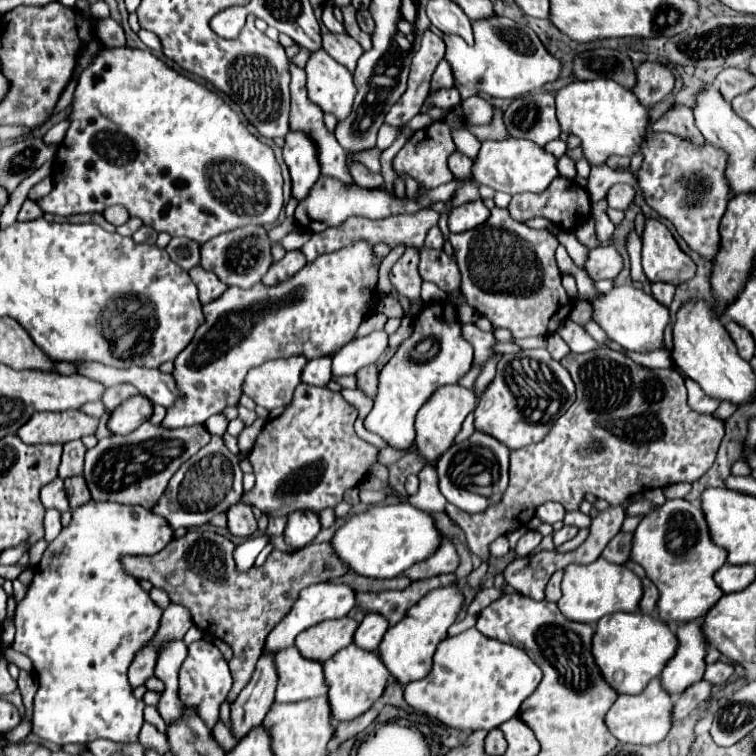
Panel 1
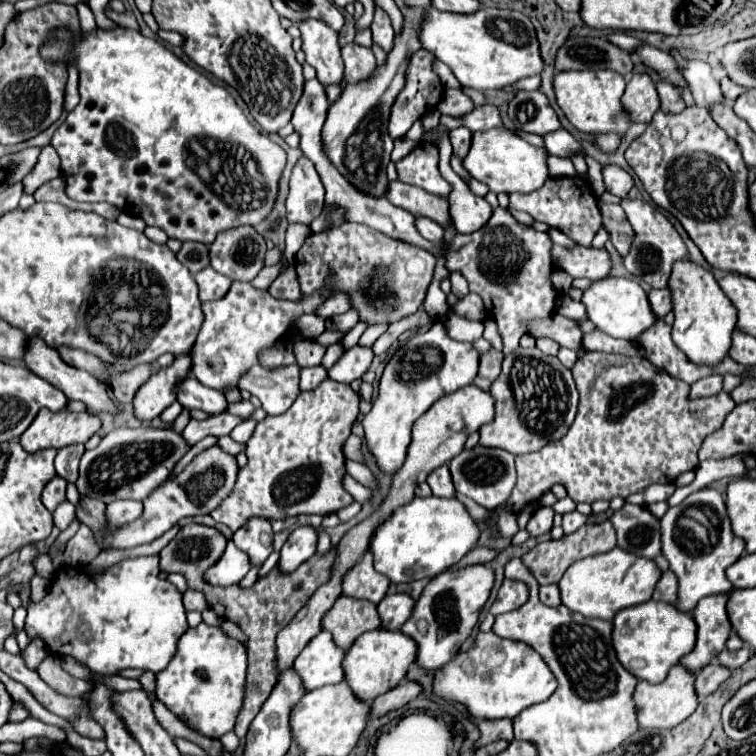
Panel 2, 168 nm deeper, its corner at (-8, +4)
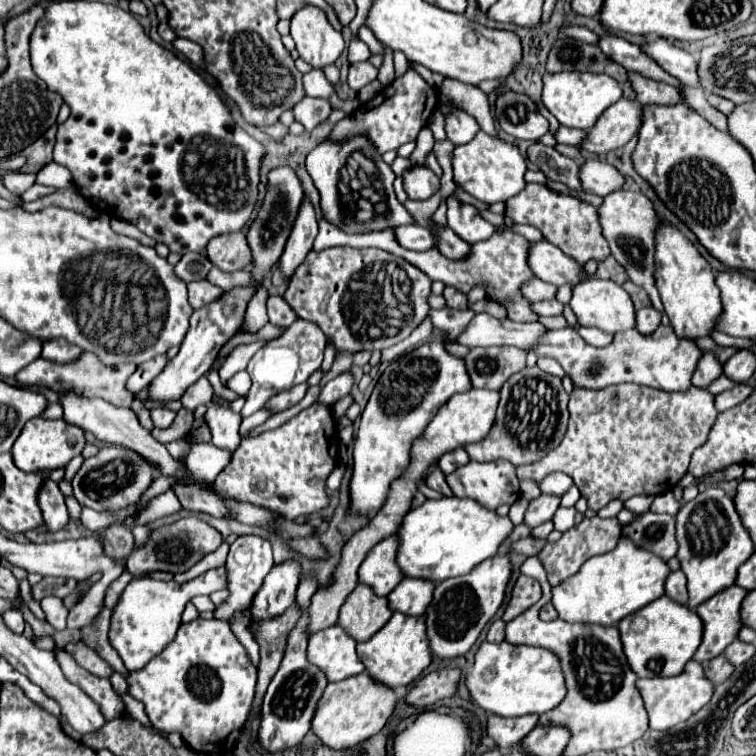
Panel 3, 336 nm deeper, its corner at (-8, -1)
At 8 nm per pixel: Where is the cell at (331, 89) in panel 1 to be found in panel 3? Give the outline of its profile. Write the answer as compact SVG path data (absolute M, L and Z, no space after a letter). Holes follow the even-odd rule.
M303 6L291 18L291 38L299 56L313 68L333 64L345 44L341 32L335 32L325 12L317 6Z

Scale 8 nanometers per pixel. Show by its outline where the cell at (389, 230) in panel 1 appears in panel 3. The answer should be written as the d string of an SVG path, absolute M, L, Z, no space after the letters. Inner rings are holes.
M337 246L327 248L323 252L307 254L303 266L291 278L283 300L291 306L291 310L301 320L315 322L327 340L333 344L335 352L361 352L361 350L385 350L401 340L405 340L425 318L429 312L427 296L431 294L431 280L419 268L411 266L403 258L397 258L379 248L351 248Z

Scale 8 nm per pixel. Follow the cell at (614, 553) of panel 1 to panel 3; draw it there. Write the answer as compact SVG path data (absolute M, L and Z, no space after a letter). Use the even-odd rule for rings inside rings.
M645 512L639 520L623 530L629 534L637 546L651 550L665 560L677 554L677 540L675 540L675 518L669 514L653 514Z

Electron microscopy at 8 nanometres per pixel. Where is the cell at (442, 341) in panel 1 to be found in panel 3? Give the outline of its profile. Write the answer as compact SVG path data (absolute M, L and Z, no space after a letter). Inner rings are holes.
M433 338L431 342L421 344L419 348L407 352L405 356L391 362L385 372L381 374L379 382L373 388L373 394L361 414L359 428L355 432L353 440L353 476L349 482L349 512L359 516L371 516L383 508L383 502L387 500L391 482L397 480L411 462L411 446L417 438L421 438L427 424L433 420L437 410L457 392L467 392L471 388L471 382L467 378L467 370L463 366L463 358L451 356L443 348L441 338Z

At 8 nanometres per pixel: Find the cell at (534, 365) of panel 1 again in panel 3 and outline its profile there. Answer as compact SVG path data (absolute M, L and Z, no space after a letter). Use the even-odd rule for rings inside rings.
M539 366L525 368L521 374L513 374L501 388L497 418L489 434L481 442L465 444L463 448L477 462L507 460L513 466L531 464L559 446L567 430L567 402L569 396L559 378L543 372Z

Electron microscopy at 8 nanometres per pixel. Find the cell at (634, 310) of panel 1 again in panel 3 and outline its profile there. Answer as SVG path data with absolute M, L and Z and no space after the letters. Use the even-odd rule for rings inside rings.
M587 278L579 284L575 284L569 306L571 306L579 326L593 326L593 328L599 328L609 334L617 334L617 332L635 328L635 310L631 306L631 298L621 286L617 286L611 280Z

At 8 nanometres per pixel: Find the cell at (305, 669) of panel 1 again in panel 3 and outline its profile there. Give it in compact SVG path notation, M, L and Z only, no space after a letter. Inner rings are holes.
M335 624L311 634L307 656L311 664L325 670L329 682L337 682L365 670L355 646L355 638Z

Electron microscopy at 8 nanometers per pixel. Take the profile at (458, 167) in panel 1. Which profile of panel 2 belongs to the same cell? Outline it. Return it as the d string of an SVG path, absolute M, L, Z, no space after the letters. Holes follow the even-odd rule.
M453 129L449 133L451 145L453 145L453 155L463 159L467 155L467 149L471 147L471 131L469 129Z

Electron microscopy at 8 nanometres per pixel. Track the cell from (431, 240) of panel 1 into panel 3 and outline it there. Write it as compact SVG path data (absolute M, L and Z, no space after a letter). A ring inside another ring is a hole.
M413 224L413 226L397 226L395 230L395 240L407 248L407 250L429 250L433 246L433 236L431 236L431 230L427 228L421 228L419 224Z

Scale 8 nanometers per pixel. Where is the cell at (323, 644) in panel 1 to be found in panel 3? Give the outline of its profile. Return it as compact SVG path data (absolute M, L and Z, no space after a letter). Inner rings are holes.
M359 582L341 606L339 626L343 626L357 642L363 642L379 632L391 616L393 610L389 608L389 600L377 596L371 586Z

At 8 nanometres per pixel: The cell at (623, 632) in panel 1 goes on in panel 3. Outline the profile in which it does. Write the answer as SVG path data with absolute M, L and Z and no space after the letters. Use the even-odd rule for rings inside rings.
M661 596L655 602L647 604L643 610L637 610L635 614L623 618L619 632L629 666L639 678L677 676L683 672L685 664L693 658L695 650L701 644L703 622L695 610L671 600L669 596Z

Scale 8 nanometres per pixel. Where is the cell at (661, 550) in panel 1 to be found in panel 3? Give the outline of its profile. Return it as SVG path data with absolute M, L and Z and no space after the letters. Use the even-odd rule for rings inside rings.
M709 486L699 492L691 502L683 504L677 514L677 542L679 542L679 562L687 576L689 608L697 608L701 602L709 600L717 592L735 584L737 568L749 560L755 552L749 532L745 530L733 500L725 490Z

